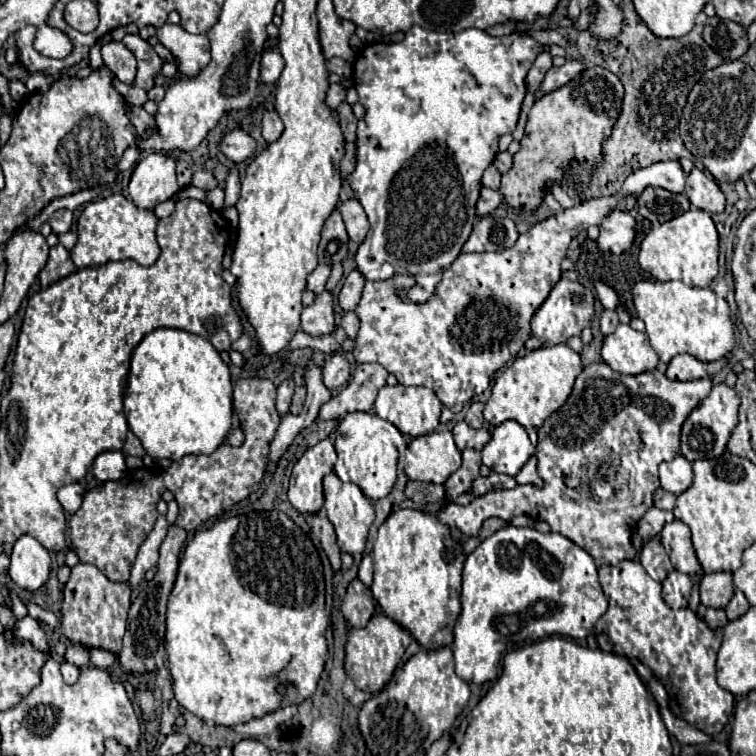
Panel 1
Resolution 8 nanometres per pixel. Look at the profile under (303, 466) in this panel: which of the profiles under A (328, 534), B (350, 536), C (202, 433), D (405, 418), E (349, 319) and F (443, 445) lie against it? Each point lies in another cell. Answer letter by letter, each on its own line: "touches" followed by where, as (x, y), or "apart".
A: touches (313, 514)
B: touches (322, 489)
C: apart
D: apart
E: apart
F: apart

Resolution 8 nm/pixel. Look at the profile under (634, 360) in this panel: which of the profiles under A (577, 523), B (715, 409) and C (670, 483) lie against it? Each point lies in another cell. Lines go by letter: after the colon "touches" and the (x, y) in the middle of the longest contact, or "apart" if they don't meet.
A: touches (625, 374)
B: apart
C: apart

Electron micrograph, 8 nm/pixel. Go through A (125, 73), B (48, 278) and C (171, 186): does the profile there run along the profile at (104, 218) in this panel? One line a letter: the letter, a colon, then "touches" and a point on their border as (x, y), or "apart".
A: apart
B: touches (72, 260)
C: touches (136, 204)

